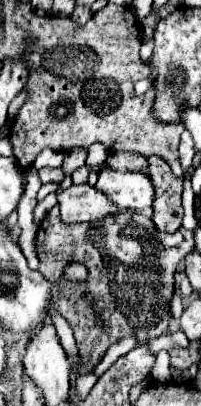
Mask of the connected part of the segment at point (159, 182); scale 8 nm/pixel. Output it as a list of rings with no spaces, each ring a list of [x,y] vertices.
[[[148,157],[148,167],[142,169],[144,175],[154,183],[154,215],[152,221],[158,231],[174,233],[182,223],[182,179],[172,175],[168,163],[160,157]]]

